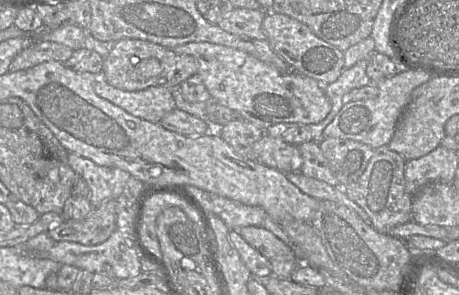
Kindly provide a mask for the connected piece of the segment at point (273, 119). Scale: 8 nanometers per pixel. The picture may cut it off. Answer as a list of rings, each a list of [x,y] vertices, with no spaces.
[[[190,42],[173,50],[198,61],[197,74],[212,99],[264,131],[278,123],[318,124],[331,110],[322,83],[296,71],[280,72],[246,52],[209,42]]]

